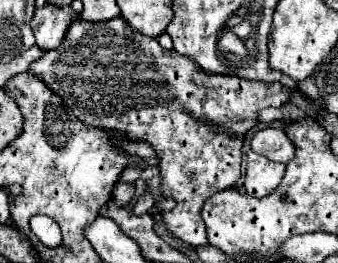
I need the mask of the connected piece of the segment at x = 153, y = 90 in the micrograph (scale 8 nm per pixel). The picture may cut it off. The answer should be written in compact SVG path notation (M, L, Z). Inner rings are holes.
M125 18L107 22L73 22L65 42L57 50L47 50L43 58L33 62L31 74L45 80L63 102L75 112L79 120L93 126L123 130L131 140L147 140L161 158L163 194L177 200L171 212L163 212L167 228L191 246L207 244L207 230L201 218L205 202L227 188L233 188L241 176L241 146L243 136L257 124L257 112L269 106L283 106L293 90L277 82L257 82L225 74L205 74L191 58L175 50L163 50L155 38L135 32Z

